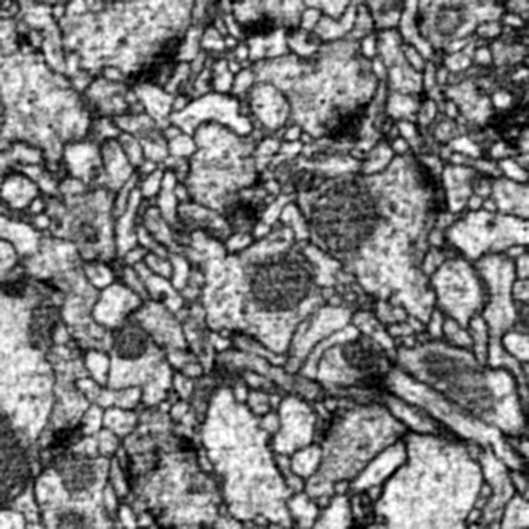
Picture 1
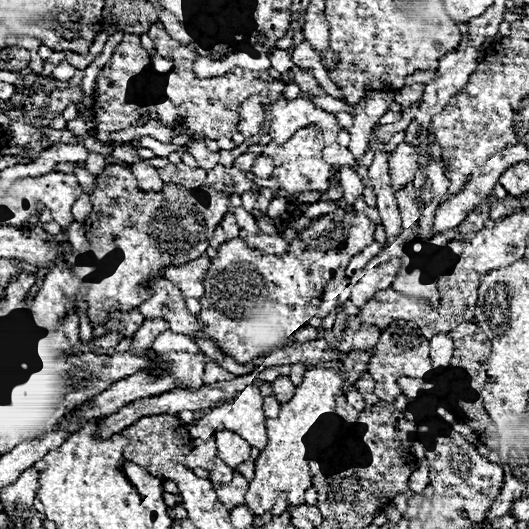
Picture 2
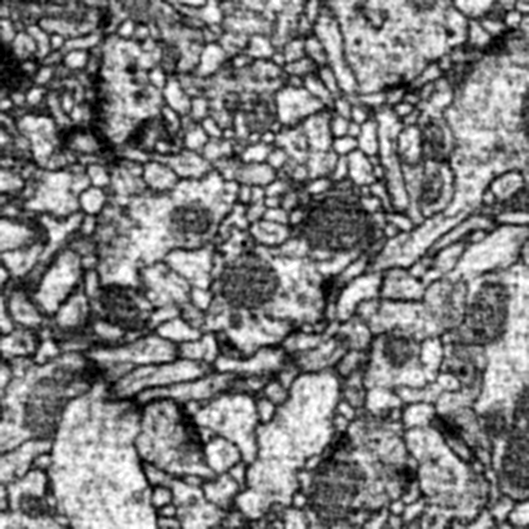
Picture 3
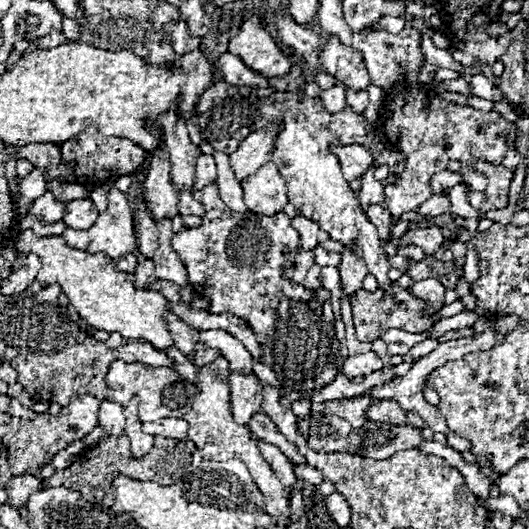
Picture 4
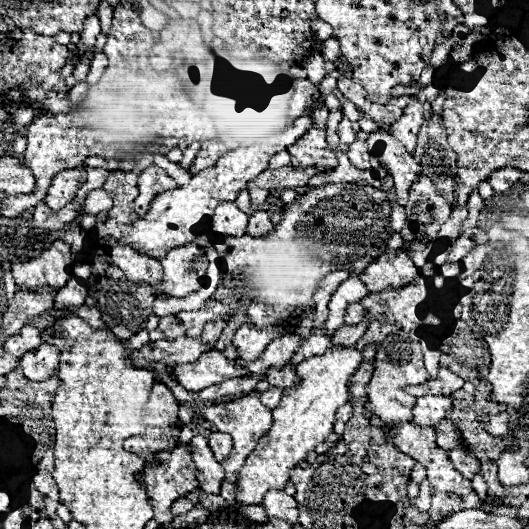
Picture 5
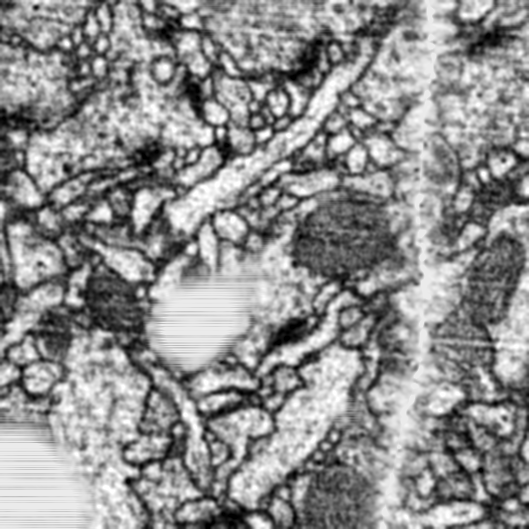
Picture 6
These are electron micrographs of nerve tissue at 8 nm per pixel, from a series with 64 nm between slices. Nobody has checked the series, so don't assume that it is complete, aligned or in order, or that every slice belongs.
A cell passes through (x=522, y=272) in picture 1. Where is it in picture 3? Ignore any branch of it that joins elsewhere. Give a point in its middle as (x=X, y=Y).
(x=19, y=263)

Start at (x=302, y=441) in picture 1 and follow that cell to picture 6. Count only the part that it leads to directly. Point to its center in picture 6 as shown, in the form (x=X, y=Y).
(x=238, y=429)

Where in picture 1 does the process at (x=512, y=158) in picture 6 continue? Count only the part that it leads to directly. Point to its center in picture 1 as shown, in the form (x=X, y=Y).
(x=17, y=192)

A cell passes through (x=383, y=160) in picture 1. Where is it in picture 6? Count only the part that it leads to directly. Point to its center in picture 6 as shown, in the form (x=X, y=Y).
(x=148, y=200)

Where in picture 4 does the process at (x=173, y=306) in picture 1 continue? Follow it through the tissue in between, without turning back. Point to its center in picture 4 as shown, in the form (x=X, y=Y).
(x=240, y=361)

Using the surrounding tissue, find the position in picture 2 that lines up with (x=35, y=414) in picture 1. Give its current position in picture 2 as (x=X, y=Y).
(x=502, y=405)

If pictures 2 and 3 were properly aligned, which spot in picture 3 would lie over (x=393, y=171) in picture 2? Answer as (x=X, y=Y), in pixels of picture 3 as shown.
(x=402, y=162)

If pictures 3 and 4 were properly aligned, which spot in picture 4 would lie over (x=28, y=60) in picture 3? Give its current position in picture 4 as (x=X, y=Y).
(x=477, y=36)

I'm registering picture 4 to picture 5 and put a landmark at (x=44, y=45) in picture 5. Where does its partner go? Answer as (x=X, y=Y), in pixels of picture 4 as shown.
(x=492, y=52)

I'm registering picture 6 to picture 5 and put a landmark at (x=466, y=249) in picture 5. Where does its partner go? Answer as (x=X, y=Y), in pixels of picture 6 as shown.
(x=466, y=240)

